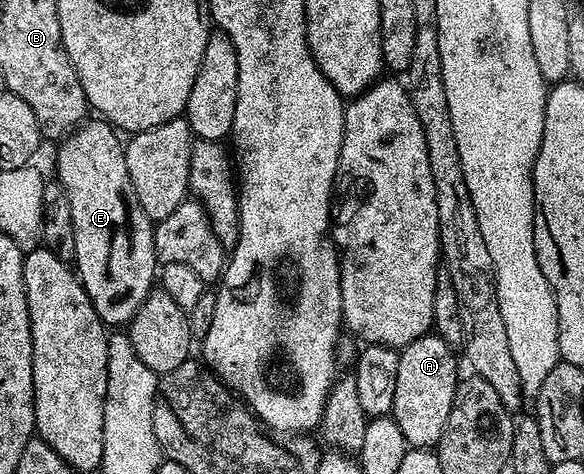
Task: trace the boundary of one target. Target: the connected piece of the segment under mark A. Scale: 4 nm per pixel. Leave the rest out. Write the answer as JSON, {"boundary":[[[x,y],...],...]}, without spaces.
{"boundary":[[[431,331],[412,343],[403,345],[398,355],[396,371],[396,403],[393,419],[404,434],[407,446],[430,449],[437,446],[440,435],[448,423],[452,411],[452,399],[460,380],[455,350],[443,337]]]}

